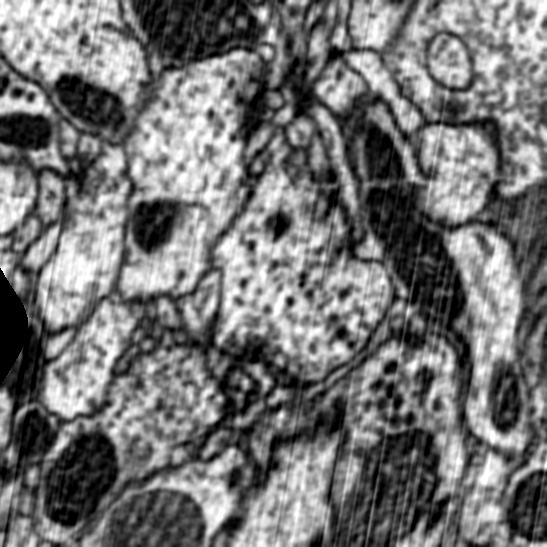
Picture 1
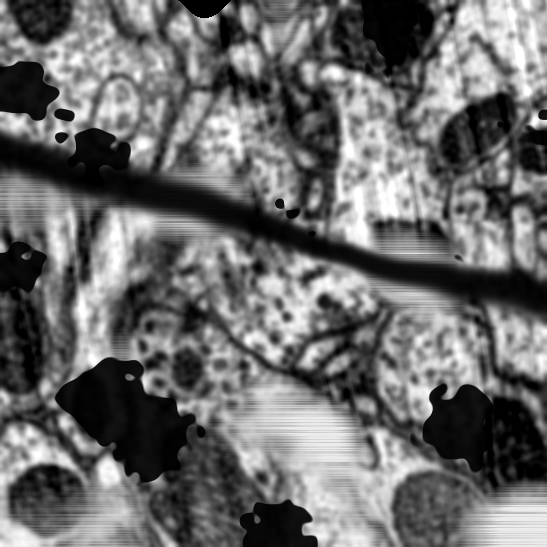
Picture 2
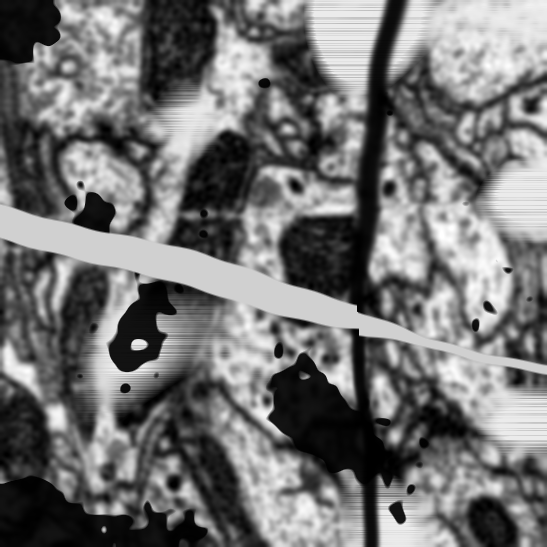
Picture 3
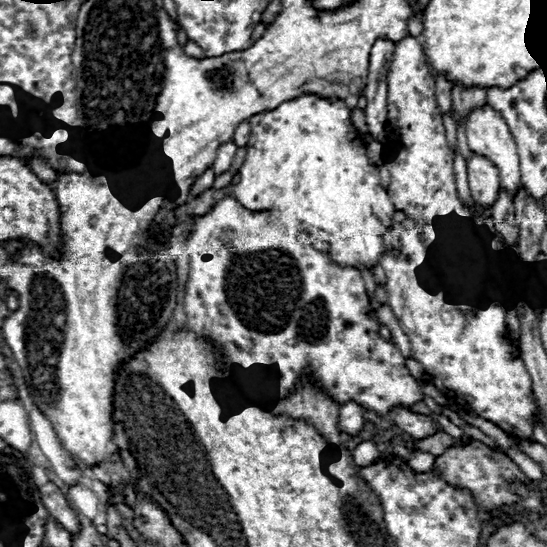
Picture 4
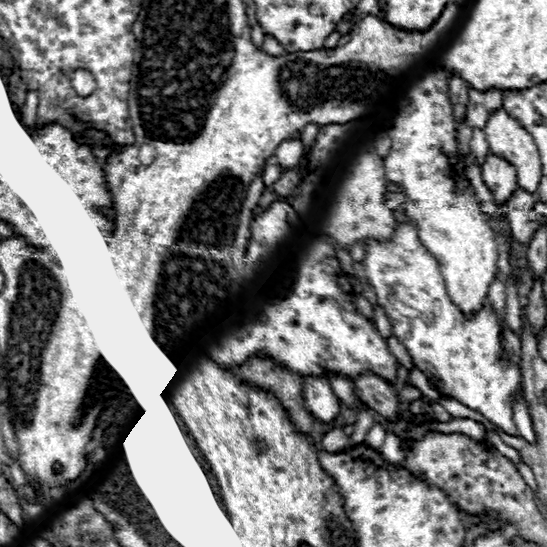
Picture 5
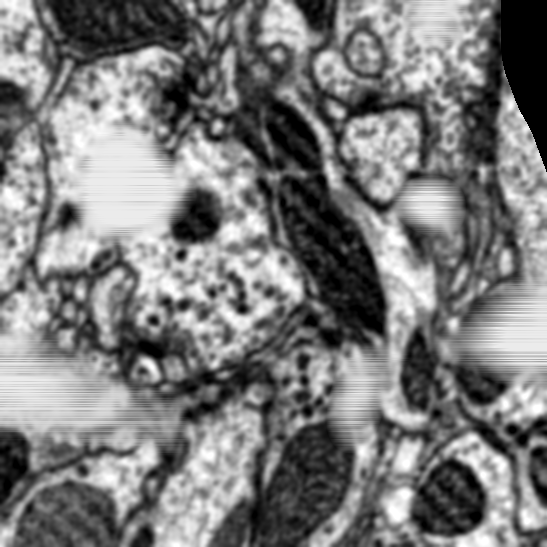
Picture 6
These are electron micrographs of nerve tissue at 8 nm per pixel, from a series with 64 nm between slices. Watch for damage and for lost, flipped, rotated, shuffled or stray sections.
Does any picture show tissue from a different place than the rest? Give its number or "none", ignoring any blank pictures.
none

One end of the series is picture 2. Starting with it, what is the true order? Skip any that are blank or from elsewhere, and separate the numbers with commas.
2, 1, 6, 3, 5, 4

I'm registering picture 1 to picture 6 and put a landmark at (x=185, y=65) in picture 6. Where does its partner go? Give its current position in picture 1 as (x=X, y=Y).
(x=270, y=73)

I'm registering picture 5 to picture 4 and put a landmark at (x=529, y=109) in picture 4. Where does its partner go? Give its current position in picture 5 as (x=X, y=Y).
(x=546, y=110)

